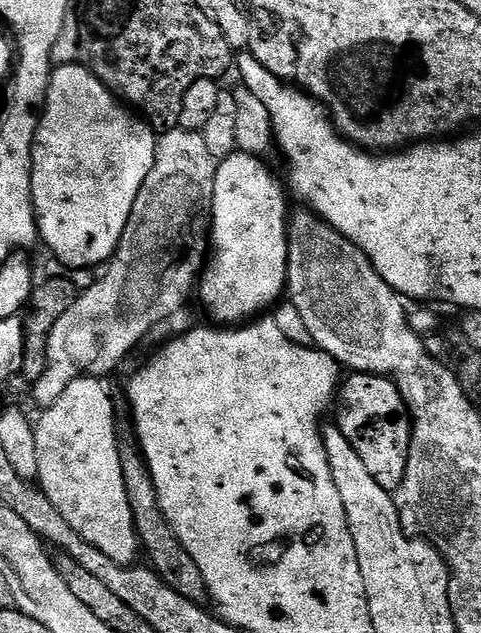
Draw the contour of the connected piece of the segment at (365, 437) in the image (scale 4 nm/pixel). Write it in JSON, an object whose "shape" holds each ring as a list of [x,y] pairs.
{"shape":[[[351,373],[342,380],[337,391],[337,403],[339,399],[339,419],[337,426],[345,437],[349,437],[349,445],[357,449],[361,461],[369,468],[369,473],[377,480],[381,489],[394,493],[401,485],[405,477],[405,469],[409,461],[409,445],[411,444],[411,425],[407,405],[404,403],[397,385],[385,375],[373,375],[370,373]]]}

